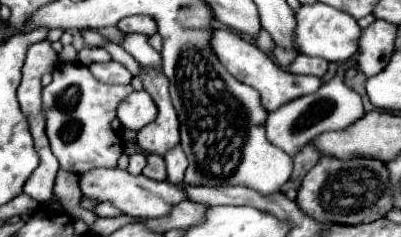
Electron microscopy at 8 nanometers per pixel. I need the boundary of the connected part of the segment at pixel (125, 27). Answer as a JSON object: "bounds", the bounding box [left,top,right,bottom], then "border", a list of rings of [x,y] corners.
{"bounds":[118,16,158,36],"border":[[[126,16],[118,22],[118,28],[122,32],[140,32],[146,36],[152,36],[158,30],[156,20],[152,20],[150,16]]]}

